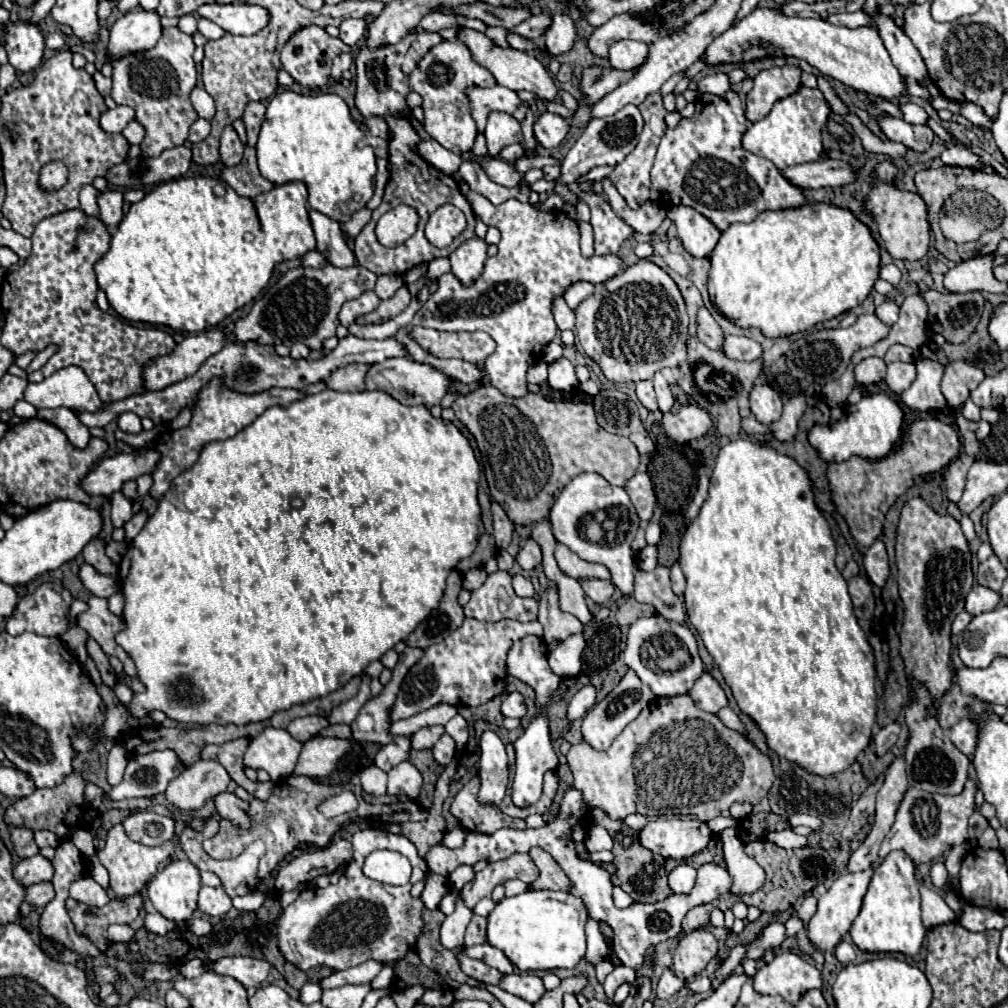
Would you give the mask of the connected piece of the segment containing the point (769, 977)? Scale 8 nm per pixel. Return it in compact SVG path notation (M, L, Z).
M779 952L755 974L753 986L759 994L779 994L797 1004L803 992L823 986L823 974L801 954Z

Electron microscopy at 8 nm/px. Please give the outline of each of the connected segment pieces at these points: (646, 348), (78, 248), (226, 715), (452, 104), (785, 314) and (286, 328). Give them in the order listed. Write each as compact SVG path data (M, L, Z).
M639 260L633 266L627 266L621 274L613 276L611 280L603 284L595 284L597 292L593 292L579 308L575 308L575 328L577 328L577 338L581 342L581 348L589 358L593 358L603 374L615 382L637 382L637 378L651 378L657 370L663 366L679 366L685 362L687 352L685 352L685 340L687 340L687 310L683 296L673 282L673 278L659 268L651 260Z
M67 210L41 220L31 242L33 252L25 264L15 274L9 272L1 284L1 308L5 314L1 344L17 356L27 350L39 352L47 344L57 344L59 352L43 368L29 374L28 381L41 382L57 370L75 364L87 372L87 378L105 402L145 392L141 388L143 364L171 352L175 340L159 328L131 324L97 306L93 266L107 254L111 242L107 226L81 210Z
M327 388L319 394L295 400L289 406L271 406L233 438L205 444L197 462L171 482L171 488L159 502L155 514L129 544L129 550L119 564L119 580L125 594L123 618L127 628L119 632L115 640L137 664L137 674L147 692L133 696L127 706L119 704L105 708L103 726L93 736L87 736L85 730L81 730L81 736L73 738L75 750L91 750L97 734L105 734L107 738L123 736L129 730L127 714L143 718L151 710L161 710L169 718L187 724L243 726L267 720L275 712L287 710L293 704L327 696L347 684L347 680L361 674L369 662L379 660L397 642L403 642L419 626L419 622L439 606L445 590L445 578L477 548L481 520L481 508L477 502L479 478L481 468L475 452L455 424L431 416L429 408L403 406L391 394L379 390L335 392Z
M443 40L419 60L417 68L409 74L409 84L411 90L415 90L423 98L421 106L425 110L425 132L453 154L461 156L469 152L477 136L477 124L471 116L471 106L465 90L471 86L493 88L497 84L495 76L485 66L473 60L471 50L463 42Z
M813 202L799 208L767 210L749 224L731 224L711 254L711 302L741 328L757 326L767 338L789 336L813 328L859 306L879 278L881 250L871 230L847 208Z
M359 264L351 268L297 266L289 270L275 286L271 286L253 304L251 312L245 318L237 320L237 324L231 330L233 338L235 342L253 340L269 346L279 344L279 340L285 346L301 342L311 350L321 350L323 340L335 336L335 328L339 324L337 314L341 310L341 304L357 298L365 290L373 290L375 280L377 276Z

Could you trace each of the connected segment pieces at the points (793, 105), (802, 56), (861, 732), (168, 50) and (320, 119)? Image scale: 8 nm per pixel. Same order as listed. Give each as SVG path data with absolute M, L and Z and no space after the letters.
M801 86L795 94L777 100L773 104L773 110L763 118L753 124L749 124L745 136L743 136L743 148L749 150L751 154L763 156L771 160L779 170L803 164L803 162L815 162L821 156L821 130L831 114L831 108L827 106L823 94L815 88L805 88Z
M781 6L775 8L755 8L751 14L741 18L737 24L731 26L731 30L723 32L723 36L717 36L715 46L737 46L737 62L739 52L755 50L763 44L771 44L771 48L777 54L795 56L799 60L809 62L815 66L823 76L835 78L853 90L865 92L875 98L901 98L907 94L905 88L905 76L899 74L899 70L893 66L881 36L875 28L845 28L835 26L827 20L813 20L813 18L801 18L801 16L787 16L783 14Z
M733 440L727 446L723 446L717 454L715 468L711 472L711 484L709 484L709 496L705 504L701 506L697 518L687 526L683 538L681 538L681 560L679 560L683 574L687 578L685 588L685 608L689 622L697 628L697 634L701 636L705 648L713 656L715 664L719 666L725 682L731 686L731 692L739 704L739 708L749 714L759 728L767 736L767 744L771 750L775 750L781 758L787 758L791 762L797 762L805 770L829 776L837 774L845 768L849 768L857 754L867 748L871 740L871 730L877 716L877 694L875 694L875 656L873 648L861 630L855 614L853 604L847 592L847 582L843 580L841 572L835 566L835 540L831 536L831 528L821 514L815 494L813 494L813 482L807 476L807 472L785 454L779 454L769 444L757 444L751 440Z
M171 26L171 28L163 30L163 36L159 38L159 42L153 48L149 48L147 52L133 52L131 56L121 56L121 58L111 60L111 66L113 66L111 98L117 104L135 108L135 112L137 112L135 120L145 126L147 134L141 142L143 156L159 156L167 148L181 146L187 140L189 126L197 120L197 112L193 110L191 100L189 100L189 94L197 84L197 68L193 62L193 52L195 52L193 38L185 32L181 32L177 26Z
M295 92L275 94L267 104L265 122L257 140L257 162L263 178L273 184L287 184L301 180L309 190L309 206L335 222L347 222L351 216L365 208L375 190L375 152L365 142L365 136L357 122L351 116L349 106L337 94L319 94L319 96L301 96Z

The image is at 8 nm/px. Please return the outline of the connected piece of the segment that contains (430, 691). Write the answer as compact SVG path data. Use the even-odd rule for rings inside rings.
M465 618L465 622L451 632L443 642L425 650L423 658L409 670L405 676L401 690L397 694L391 720L401 720L415 716L435 704L453 704L453 706L479 706L499 696L505 690L505 656L513 644L527 634L543 636L543 628L537 620L533 622L517 622L517 620L501 620L501 622L479 622L475 618Z

